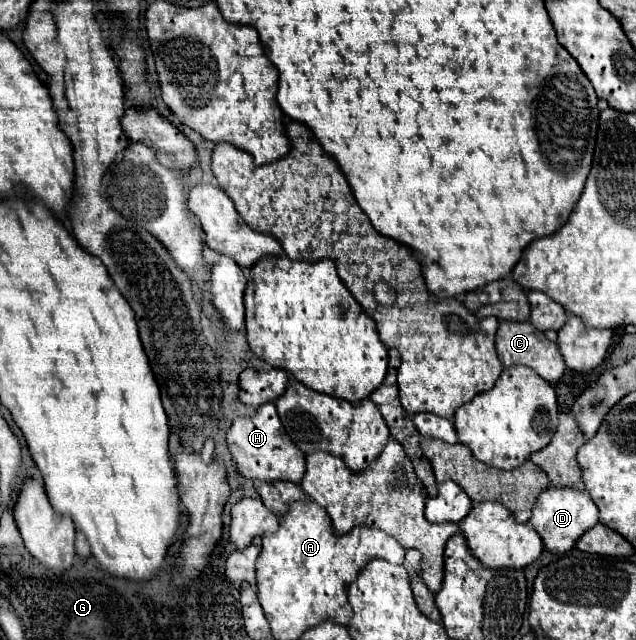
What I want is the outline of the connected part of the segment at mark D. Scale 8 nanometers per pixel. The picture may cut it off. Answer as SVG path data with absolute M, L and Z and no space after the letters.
M549 487L541 493L533 505L533 515L529 523L539 533L543 547L551 553L565 553L569 551L577 539L591 529L599 521L599 509L593 499L585 491L577 491L573 487Z

